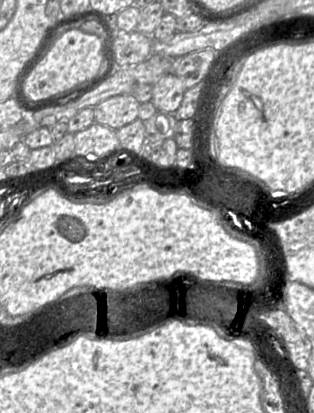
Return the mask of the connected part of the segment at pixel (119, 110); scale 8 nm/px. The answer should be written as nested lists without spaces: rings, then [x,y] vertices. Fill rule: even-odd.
[[[133,94],[109,97],[94,107],[95,122],[118,130],[138,118],[139,105]]]

